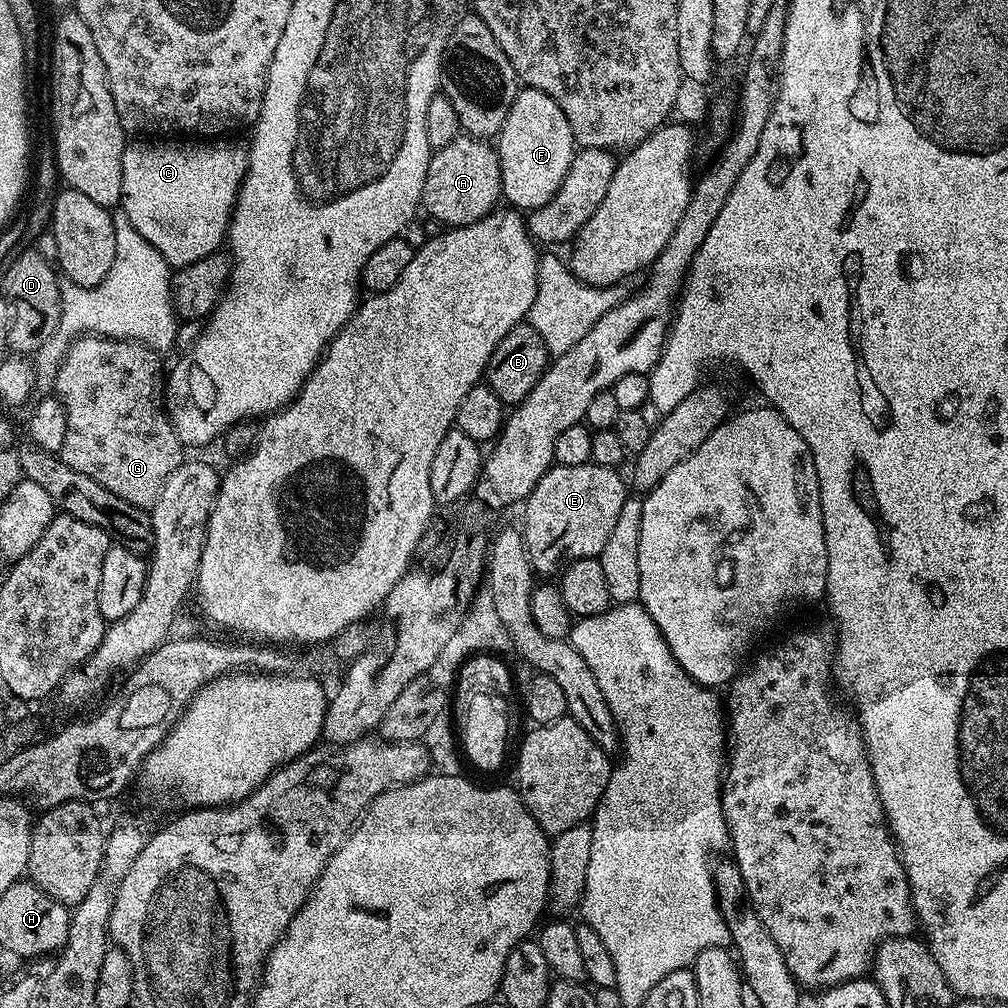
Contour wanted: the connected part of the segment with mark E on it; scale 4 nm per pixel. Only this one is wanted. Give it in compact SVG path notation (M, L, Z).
M591 462L582 465L556 464L532 487L532 492L522 504L522 531L533 573L540 575L541 572L544 575L541 577L548 578L551 577L548 576L551 572L559 573L571 561L599 557L602 546L606 546L610 533L614 530L614 522L618 522L618 514L622 514L625 500L630 496L630 492L624 489L624 480L620 474L617 469L598 466Z

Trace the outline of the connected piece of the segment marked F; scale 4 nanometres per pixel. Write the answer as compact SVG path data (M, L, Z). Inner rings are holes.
M527 86L517 91L494 147L500 159L500 191L516 210L546 206L558 194L558 186L562 186L566 170L570 170L572 155L578 150L570 122L566 122L566 114L562 114L558 102L542 94L542 90Z

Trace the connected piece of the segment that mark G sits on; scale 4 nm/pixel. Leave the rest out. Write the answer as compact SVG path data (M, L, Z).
M85 334L77 336L69 343L68 351L64 353L64 361L60 364L54 385L55 395L66 410L66 438L62 438L62 446L58 453L60 459L66 462L66 466L78 470L78 474L86 474L90 478L94 478L94 482L106 486L106 490L110 490L110 494L118 494L118 498L126 498L126 502L145 510L151 509L166 482L166 478L170 478L170 474L174 474L174 470L178 470L178 466L183 464L186 459L185 445L180 443L178 434L172 429L172 422L168 419L166 411L166 364L164 368L164 364L160 360L163 360L161 353L147 348L145 344L135 344L133 340L111 340L108 336Z

